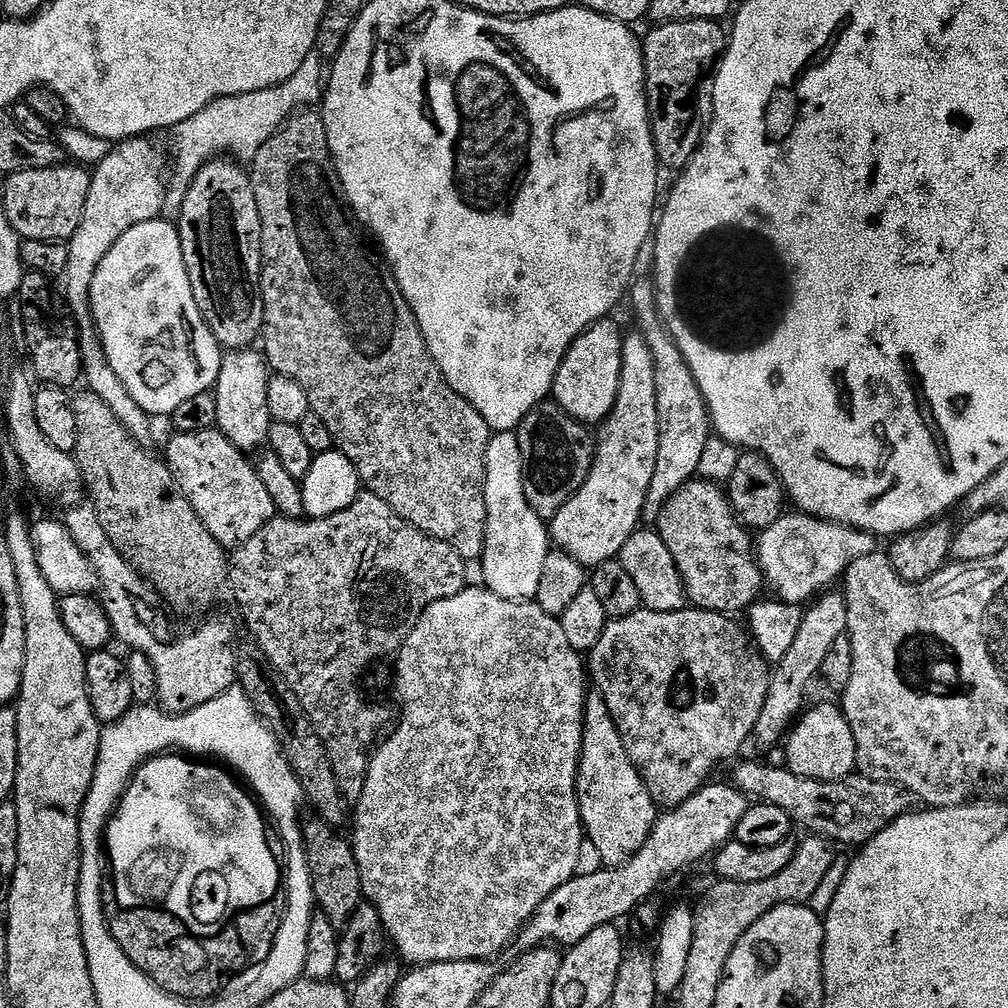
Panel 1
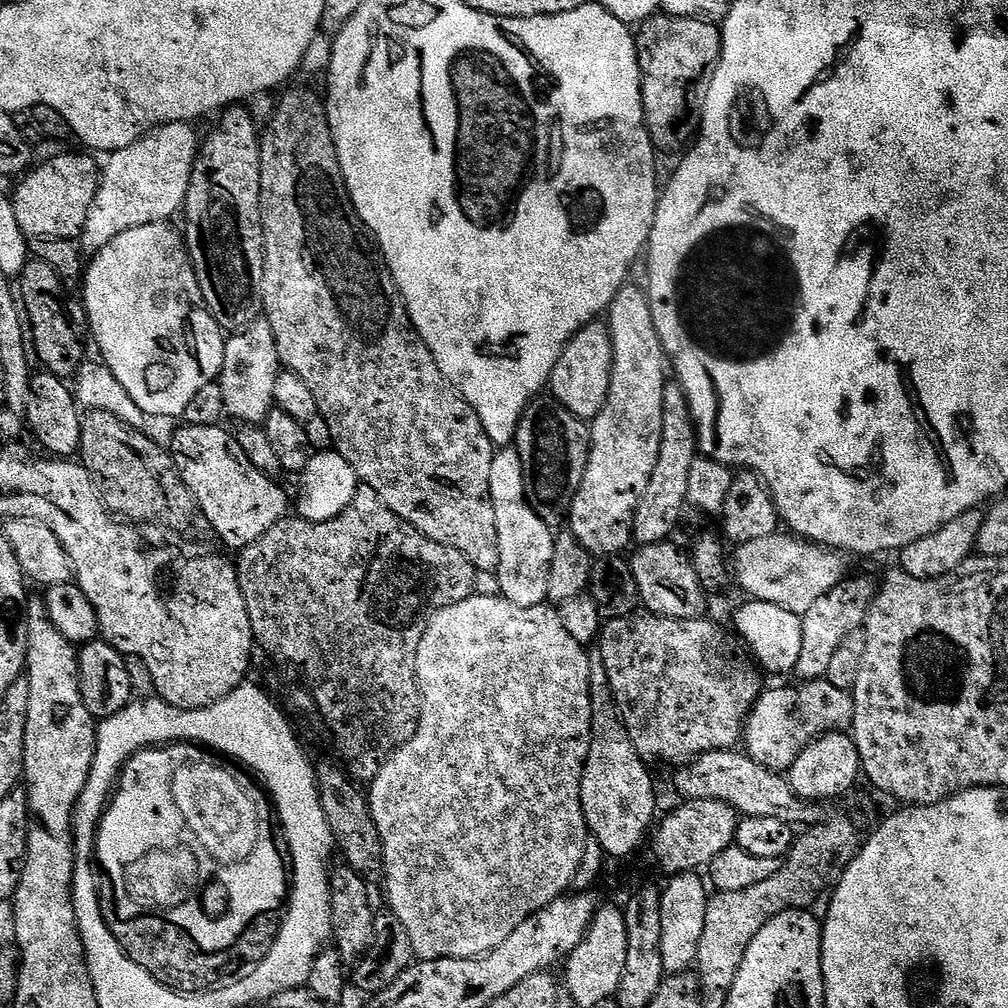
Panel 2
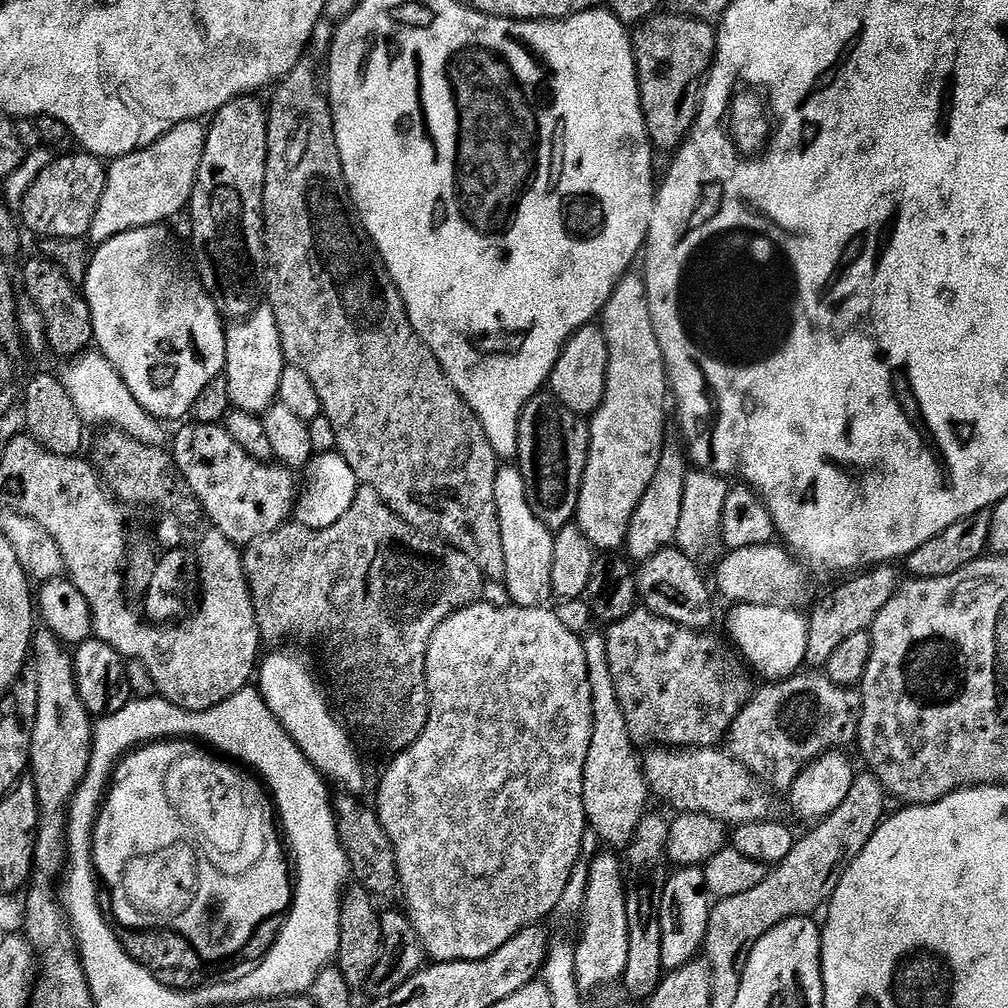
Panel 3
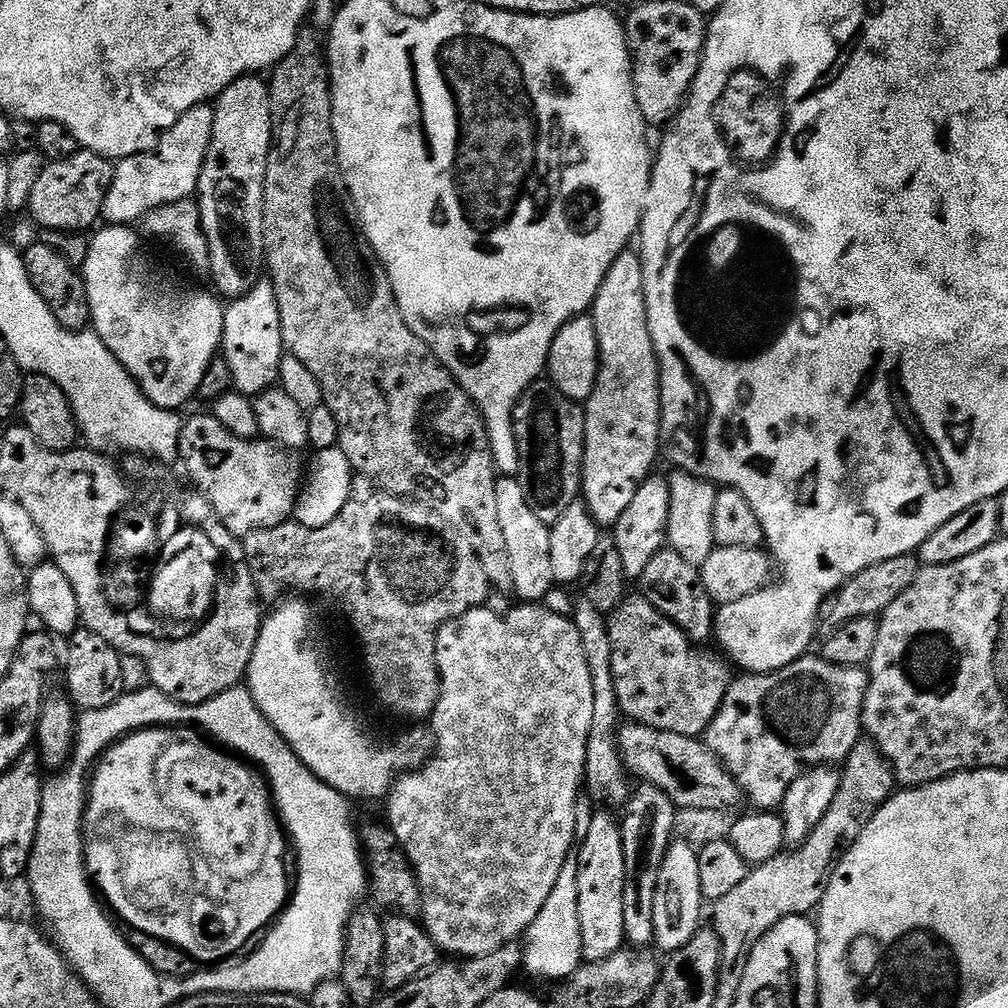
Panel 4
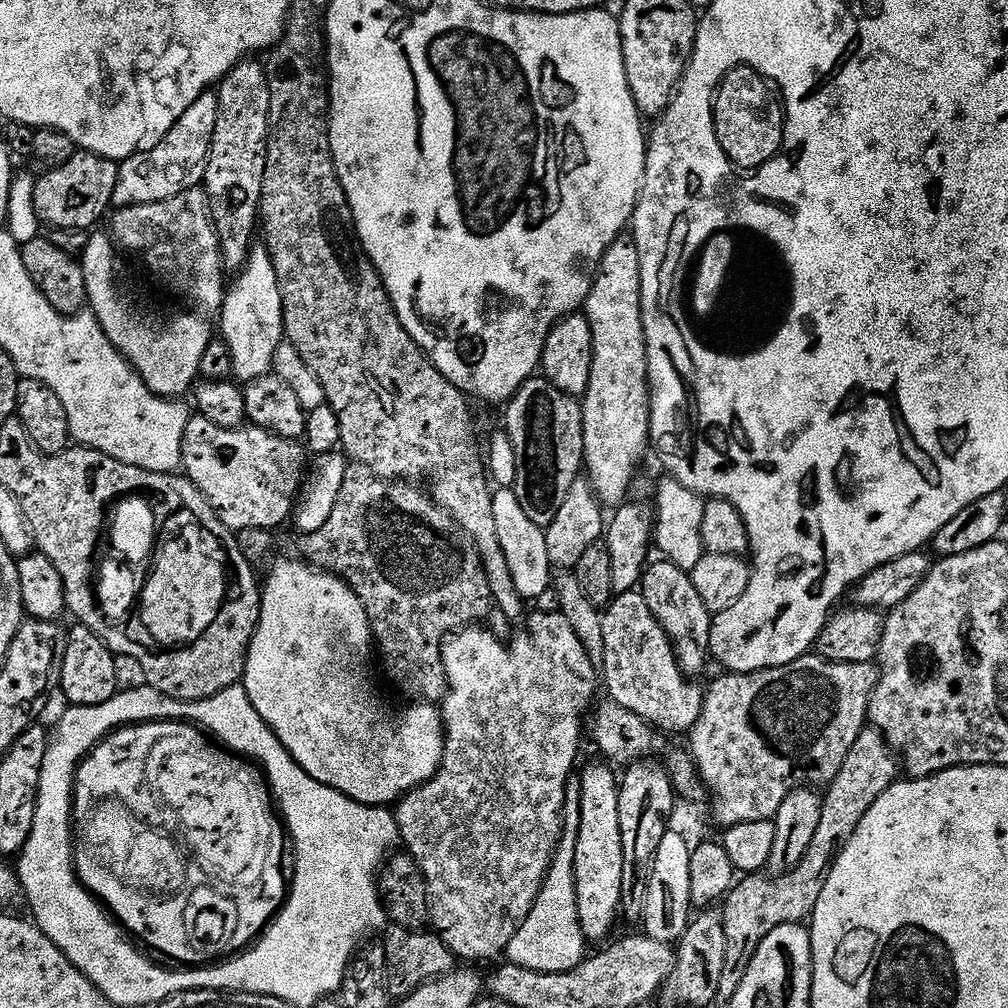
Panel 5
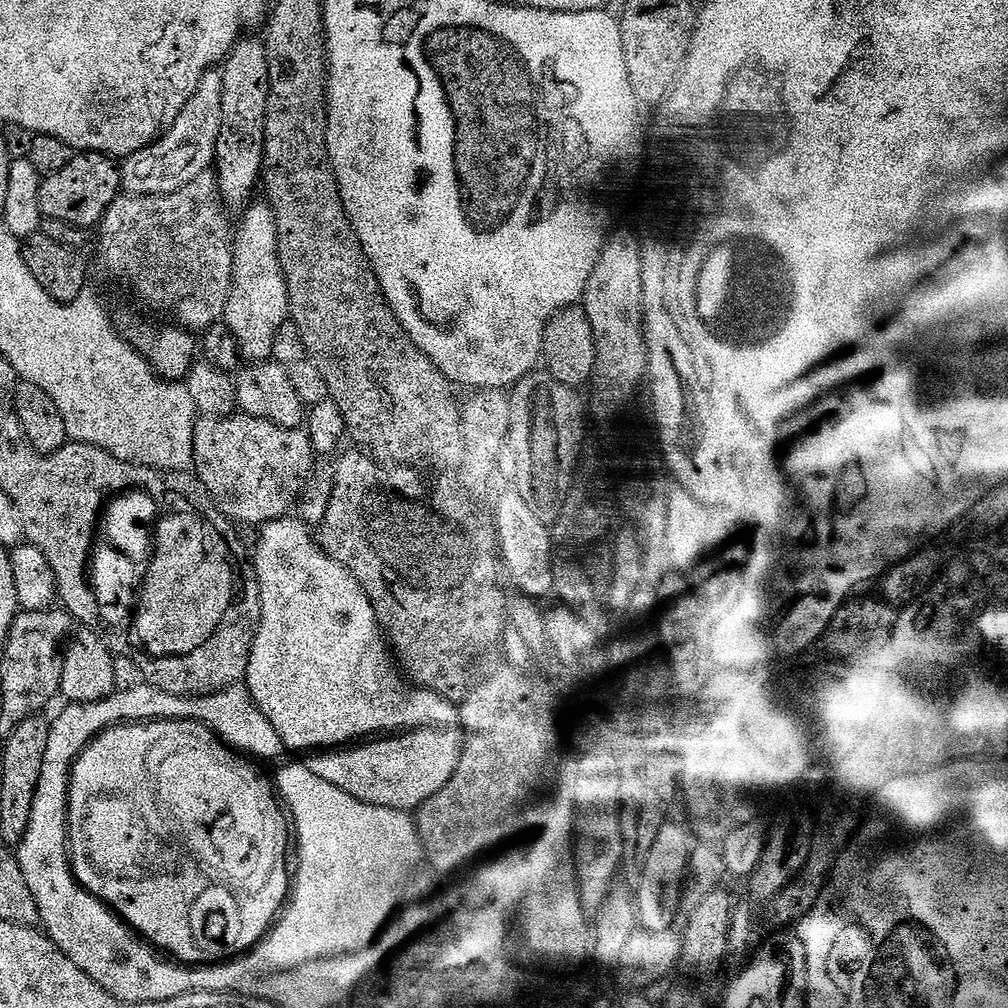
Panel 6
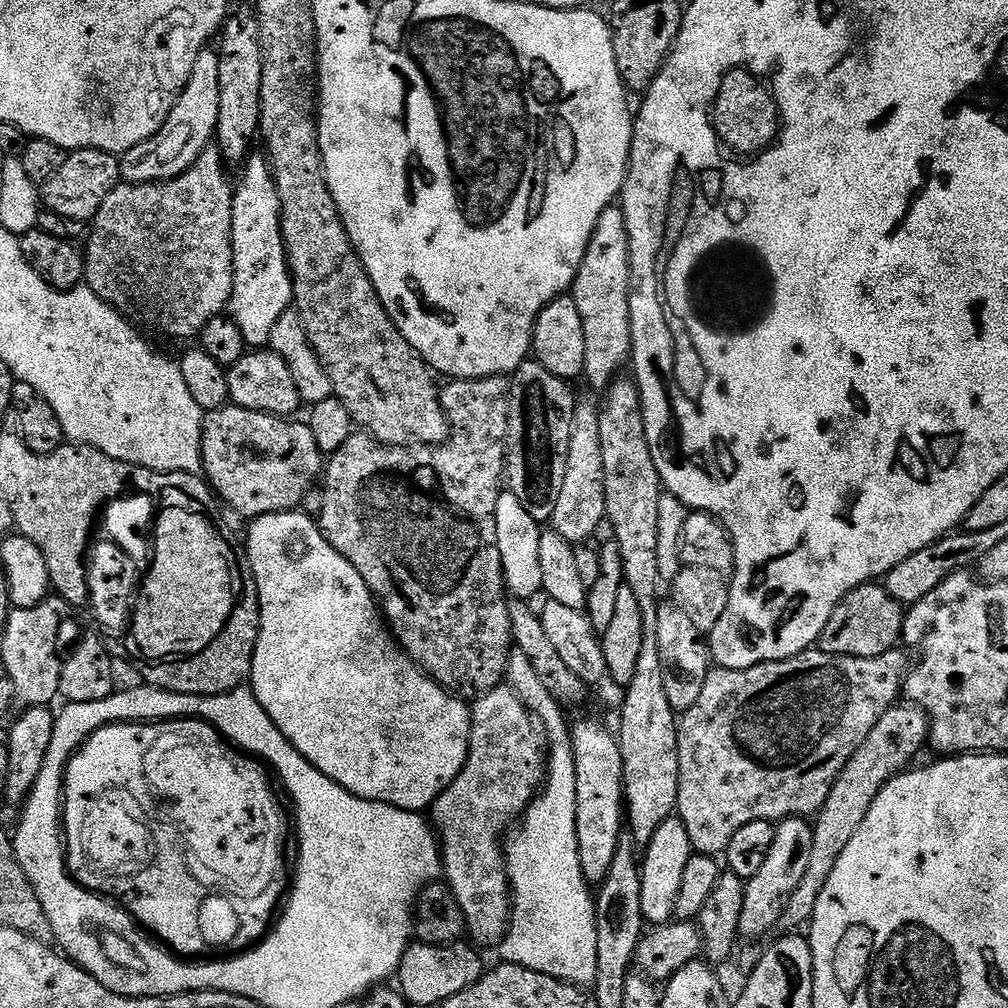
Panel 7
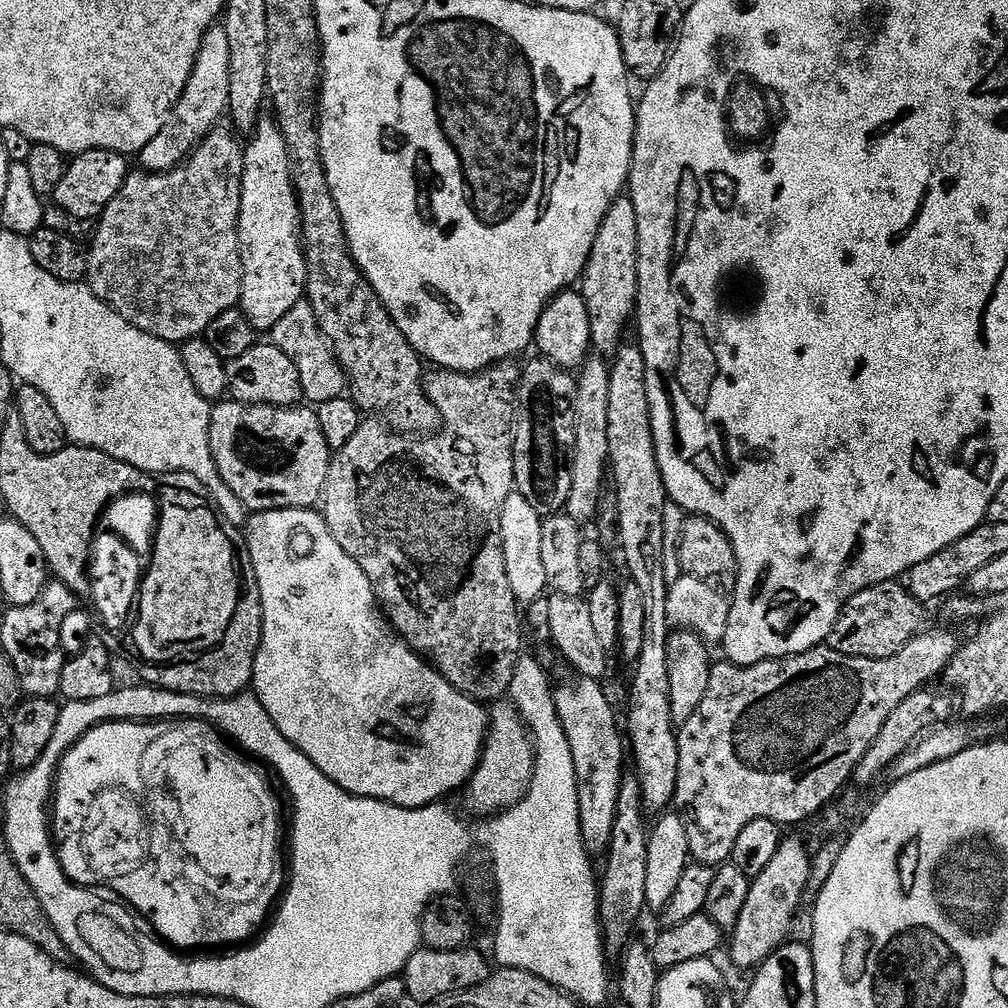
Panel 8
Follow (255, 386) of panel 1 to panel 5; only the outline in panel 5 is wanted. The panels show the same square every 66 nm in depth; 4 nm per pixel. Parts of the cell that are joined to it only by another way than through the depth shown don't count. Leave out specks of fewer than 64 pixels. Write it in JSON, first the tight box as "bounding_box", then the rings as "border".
{"bounding_box":[218,247,285,382],"border":[[[253,247],[247,262],[233,280],[236,281],[233,284],[231,281],[224,306],[218,313],[218,332],[226,346],[230,346],[233,377],[240,382],[251,382],[272,372],[274,350],[278,350],[285,339],[282,290],[267,247]]]}

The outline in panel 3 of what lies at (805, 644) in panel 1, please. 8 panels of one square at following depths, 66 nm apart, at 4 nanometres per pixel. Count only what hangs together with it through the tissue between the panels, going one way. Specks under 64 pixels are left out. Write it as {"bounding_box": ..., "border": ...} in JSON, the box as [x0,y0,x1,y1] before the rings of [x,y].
{"bounding_box":[805,564,900,668],"border":[[[890,564],[875,565],[820,597],[808,613],[807,654],[805,663],[812,668],[827,665],[830,655],[850,634],[869,629],[882,606],[890,600],[900,584],[895,568]]]}

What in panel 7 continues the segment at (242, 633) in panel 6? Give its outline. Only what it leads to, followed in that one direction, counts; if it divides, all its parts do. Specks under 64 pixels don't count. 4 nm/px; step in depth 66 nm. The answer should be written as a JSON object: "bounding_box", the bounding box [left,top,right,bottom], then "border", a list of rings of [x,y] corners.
{"bounding_box":[148,597,261,696],"border":[[[260,597],[244,600],[244,608],[232,616],[232,624],[228,624],[228,632],[220,636],[220,644],[212,644],[200,660],[188,660],[188,664],[180,664],[180,668],[168,668],[168,664],[164,664],[164,668],[148,668],[148,672],[152,672],[151,687],[191,696],[224,696],[241,687],[252,675],[252,659],[260,637],[261,607]]]}

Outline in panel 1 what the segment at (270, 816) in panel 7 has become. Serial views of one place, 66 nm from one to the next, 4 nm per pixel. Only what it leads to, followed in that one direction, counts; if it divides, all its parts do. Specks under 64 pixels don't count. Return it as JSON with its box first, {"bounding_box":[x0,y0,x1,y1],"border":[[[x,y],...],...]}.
{"bounding_box":[106,754,282,937],"border":[[[184,754],[153,756],[137,769],[127,788],[129,797],[137,796],[140,800],[134,801],[129,808],[117,807],[108,822],[106,856],[122,856],[122,850],[132,850],[132,856],[140,856],[148,854],[148,850],[154,846],[162,846],[162,850],[182,850],[182,854],[188,854],[188,888],[192,890],[192,882],[196,882],[196,886],[204,886],[206,894],[202,904],[204,910],[200,912],[200,924],[191,933],[193,937],[219,937],[240,912],[271,905],[276,891],[279,888],[281,891],[282,864],[276,861],[272,853],[265,813],[261,805],[245,792],[222,769],[211,768],[208,762],[197,762]]]}

